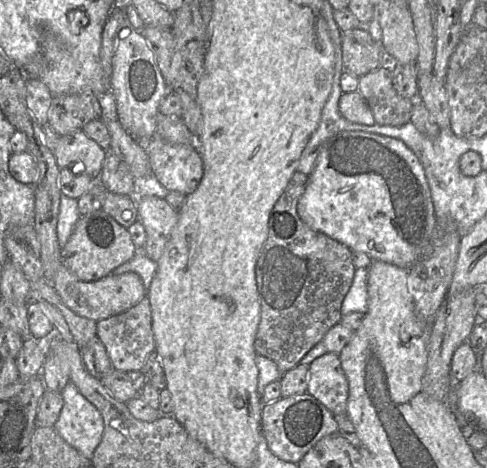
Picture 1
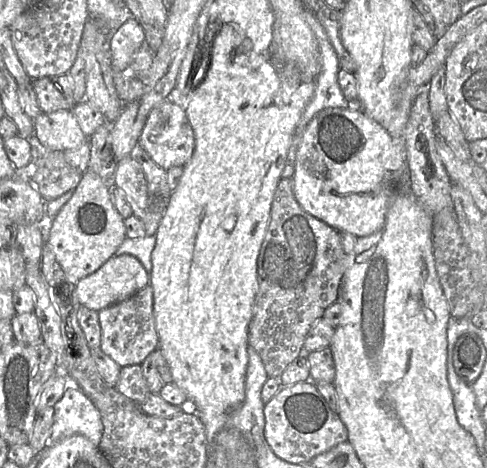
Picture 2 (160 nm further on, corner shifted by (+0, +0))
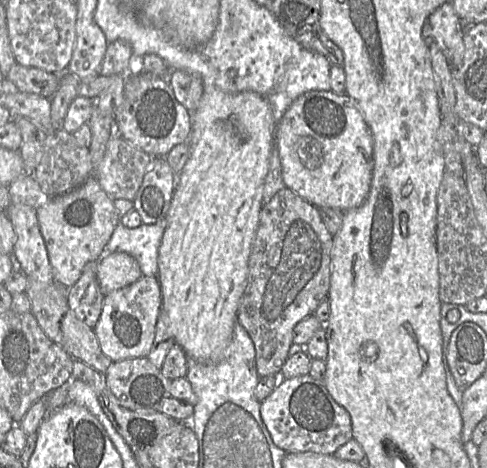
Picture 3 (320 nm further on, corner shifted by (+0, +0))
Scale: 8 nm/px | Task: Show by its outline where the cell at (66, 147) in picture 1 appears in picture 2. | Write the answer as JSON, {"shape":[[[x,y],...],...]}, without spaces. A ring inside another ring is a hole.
{"shape":[[[71,110],[41,113],[33,125],[34,143],[40,150],[66,151],[88,141]]]}

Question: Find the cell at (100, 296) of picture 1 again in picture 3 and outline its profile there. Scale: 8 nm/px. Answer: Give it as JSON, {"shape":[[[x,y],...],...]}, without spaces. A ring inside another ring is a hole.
{"shape":[[[105,253],[96,263],[96,277],[105,295],[126,287],[142,277],[137,261],[127,253]]]}

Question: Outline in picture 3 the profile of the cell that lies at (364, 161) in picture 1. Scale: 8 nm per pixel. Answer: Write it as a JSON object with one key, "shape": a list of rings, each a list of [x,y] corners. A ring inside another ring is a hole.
{"shape":[[[309,91],[293,101],[275,130],[275,146],[285,187],[317,208],[346,212],[361,206],[368,197],[374,166],[373,137],[353,100],[333,91]]]}

